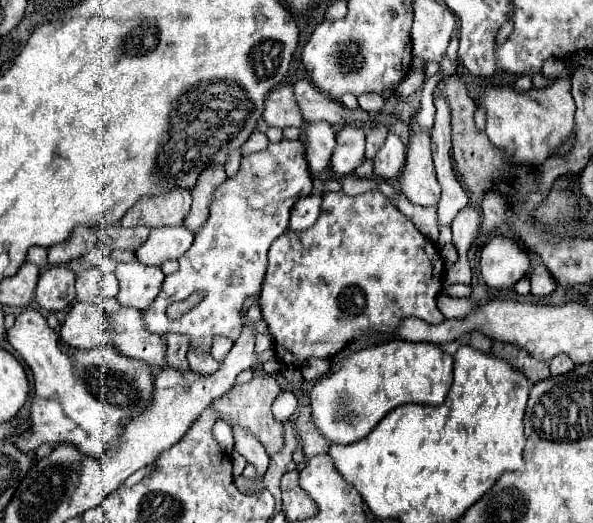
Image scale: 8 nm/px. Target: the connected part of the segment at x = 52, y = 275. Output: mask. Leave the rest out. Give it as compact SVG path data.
M66 266L42 270L34 292L34 304L44 312L60 312L74 304L74 272Z

